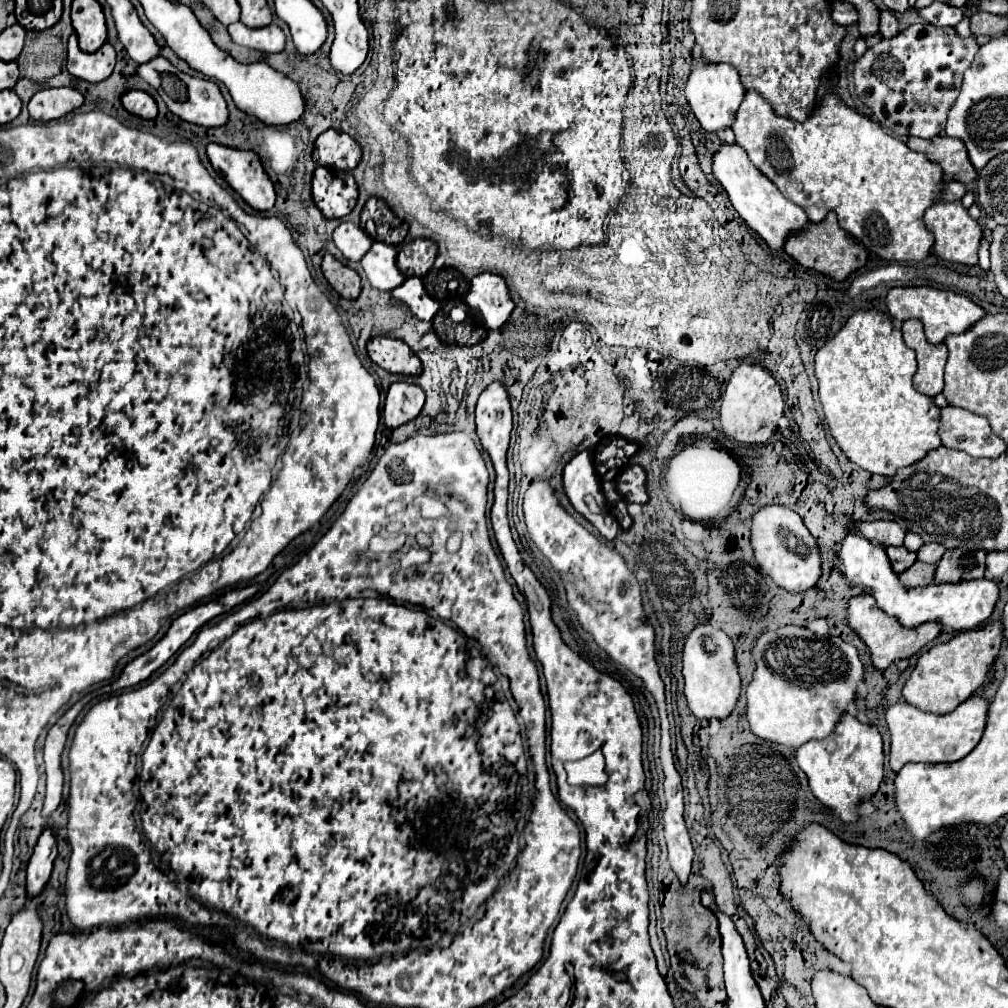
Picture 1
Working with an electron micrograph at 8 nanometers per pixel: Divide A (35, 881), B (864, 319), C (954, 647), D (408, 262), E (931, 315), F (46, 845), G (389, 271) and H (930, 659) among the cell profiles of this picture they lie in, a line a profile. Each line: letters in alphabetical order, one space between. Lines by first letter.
A F
B
C H
D
E
G

